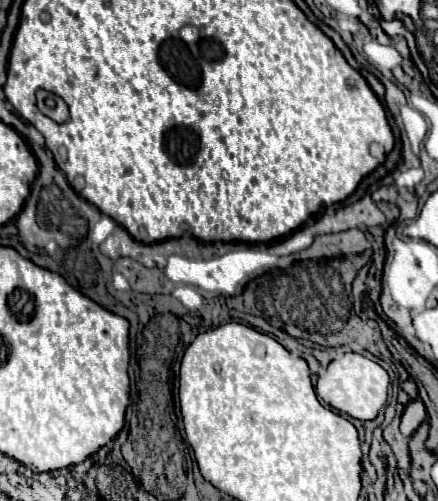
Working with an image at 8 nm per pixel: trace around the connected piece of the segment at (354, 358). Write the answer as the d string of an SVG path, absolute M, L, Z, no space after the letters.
M348 352L348 354L338 356L336 360L332 360L328 364L326 374L320 376L318 382L316 382L316 394L326 404L336 408L338 412L348 414L350 418L374 420L378 416L380 408L386 404L388 384L390 384L390 378L388 378L388 374L382 366L378 366L376 362L364 358L362 354Z

